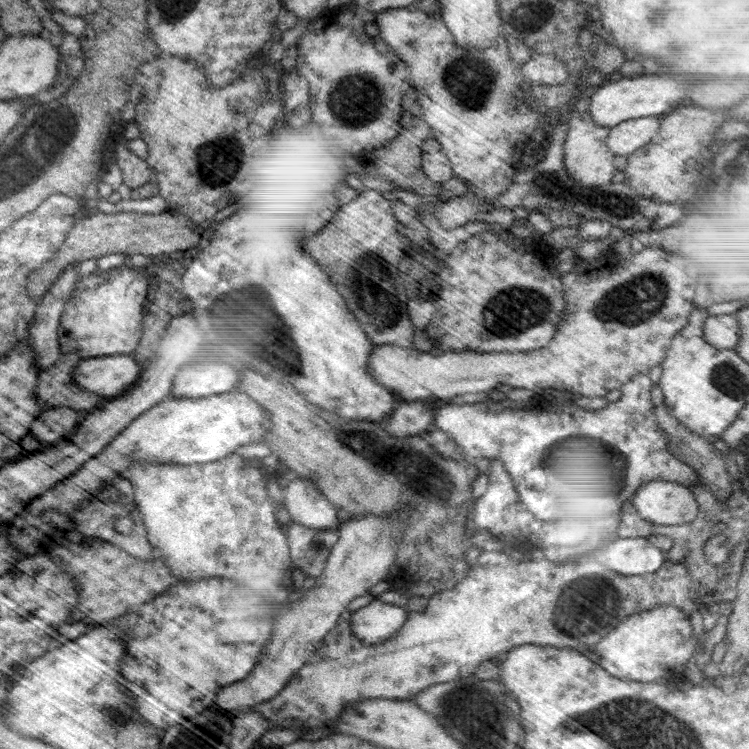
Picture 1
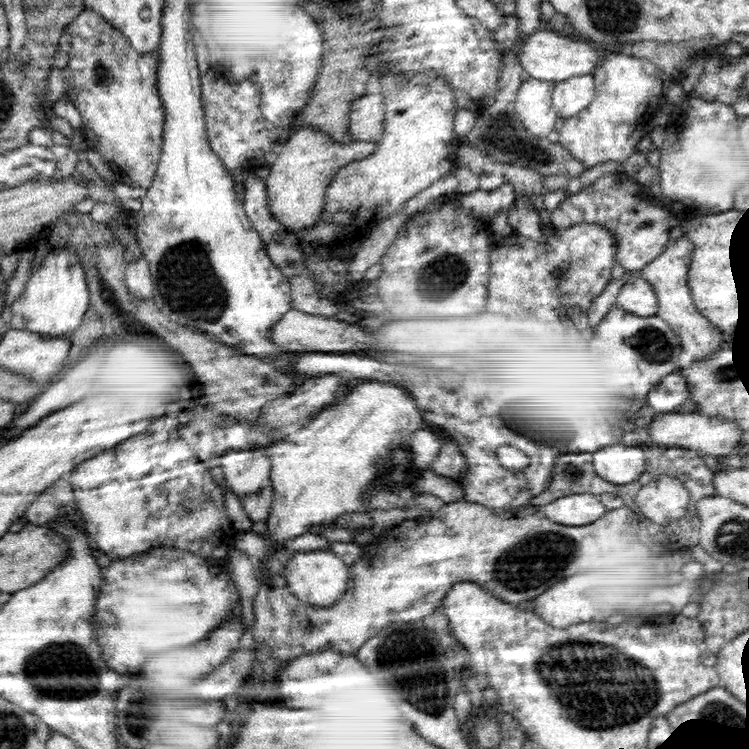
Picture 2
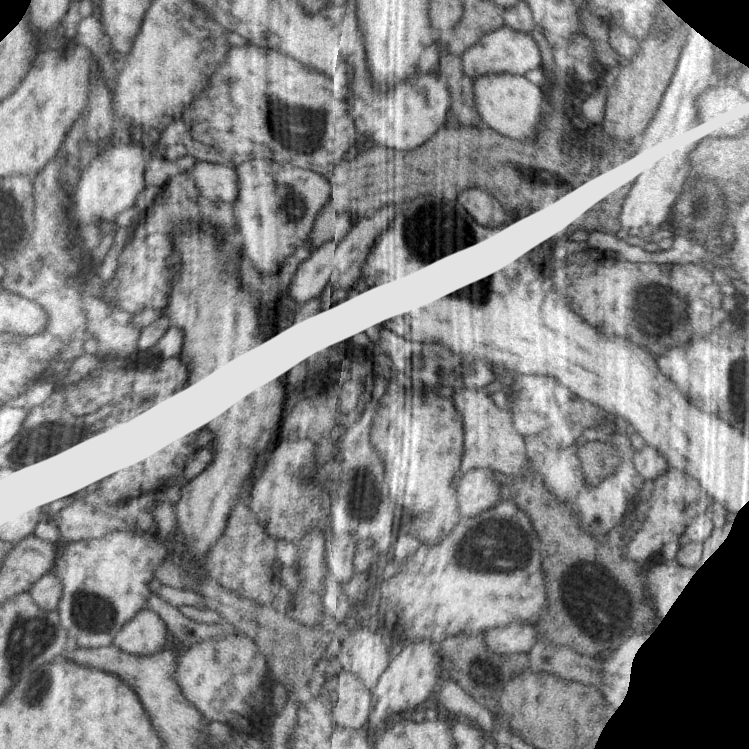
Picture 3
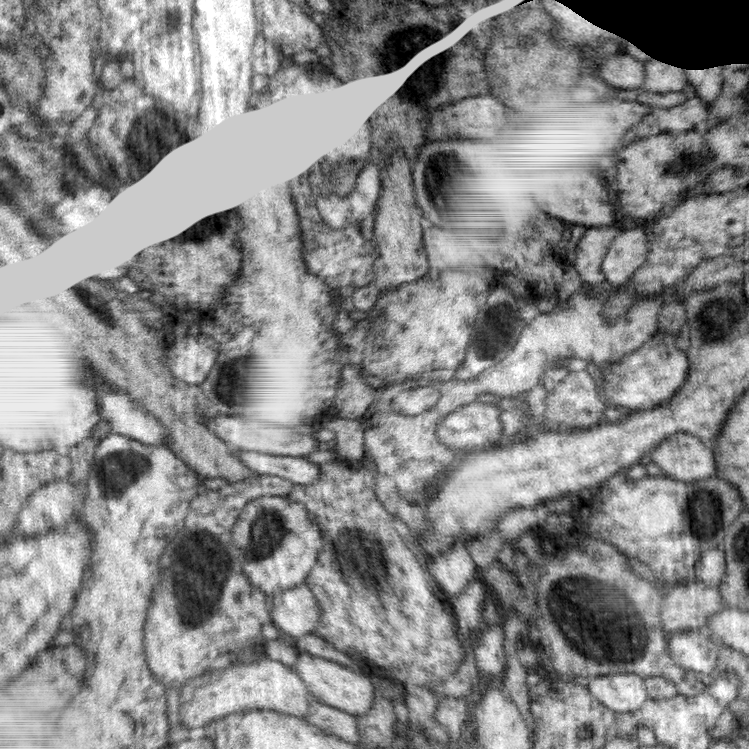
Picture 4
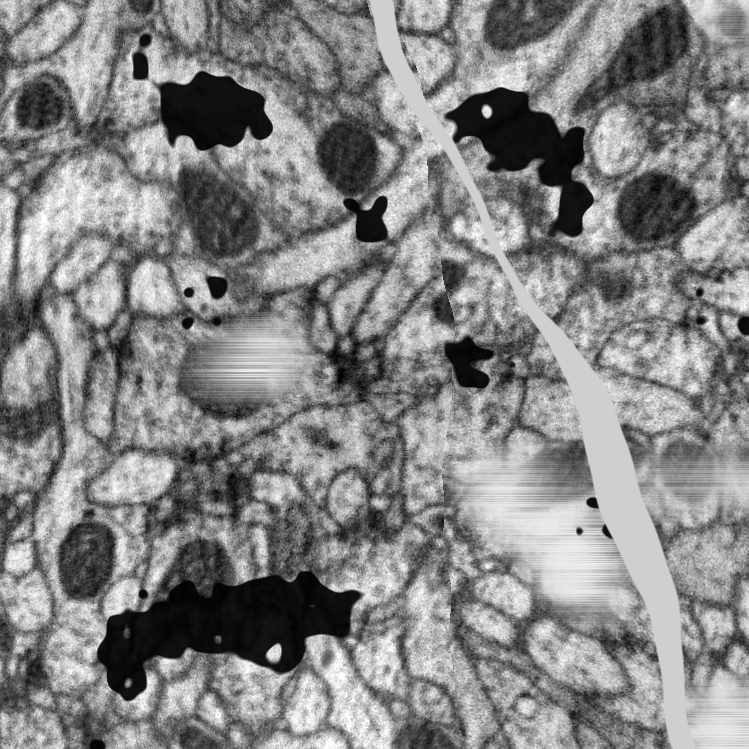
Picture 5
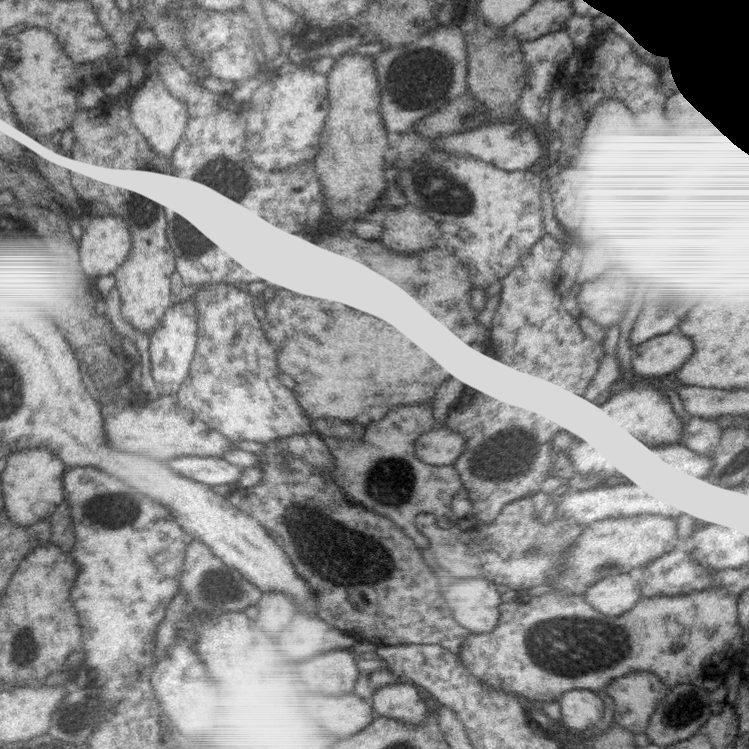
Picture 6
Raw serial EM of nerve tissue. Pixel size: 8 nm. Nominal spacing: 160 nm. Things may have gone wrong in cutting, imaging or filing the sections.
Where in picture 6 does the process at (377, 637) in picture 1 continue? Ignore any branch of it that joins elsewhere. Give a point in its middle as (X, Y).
(333, 672)

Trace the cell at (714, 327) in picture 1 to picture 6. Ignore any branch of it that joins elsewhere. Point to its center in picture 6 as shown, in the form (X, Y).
(660, 357)

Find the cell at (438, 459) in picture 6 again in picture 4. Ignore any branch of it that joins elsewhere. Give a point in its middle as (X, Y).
(470, 428)

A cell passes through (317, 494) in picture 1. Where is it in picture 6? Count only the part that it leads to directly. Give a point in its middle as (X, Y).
(306, 636)

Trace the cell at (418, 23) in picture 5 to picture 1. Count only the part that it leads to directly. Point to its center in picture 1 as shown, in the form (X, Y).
(110, 376)

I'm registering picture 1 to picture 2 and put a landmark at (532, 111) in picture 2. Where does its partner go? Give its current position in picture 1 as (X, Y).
(586, 166)

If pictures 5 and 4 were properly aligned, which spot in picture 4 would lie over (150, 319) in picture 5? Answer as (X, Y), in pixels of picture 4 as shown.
(324, 634)

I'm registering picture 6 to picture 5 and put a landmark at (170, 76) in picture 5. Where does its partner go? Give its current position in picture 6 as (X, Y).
(111, 693)

